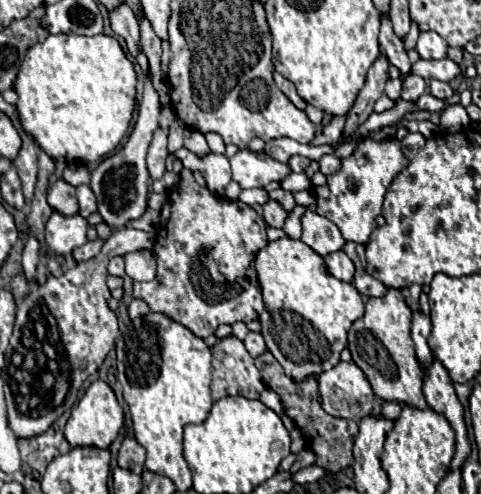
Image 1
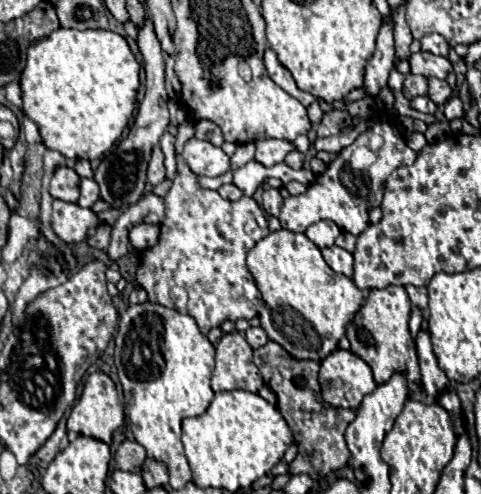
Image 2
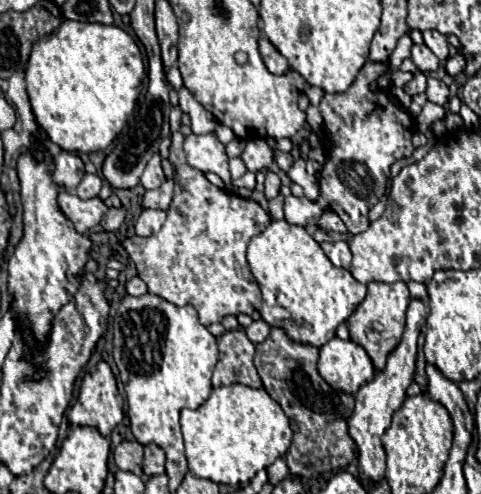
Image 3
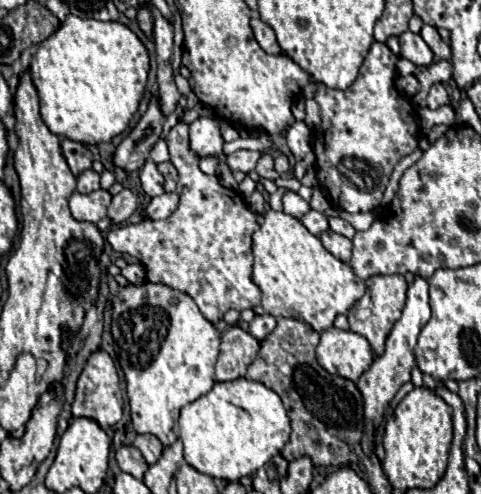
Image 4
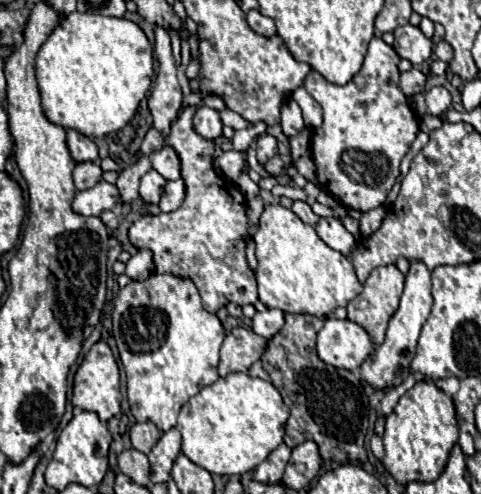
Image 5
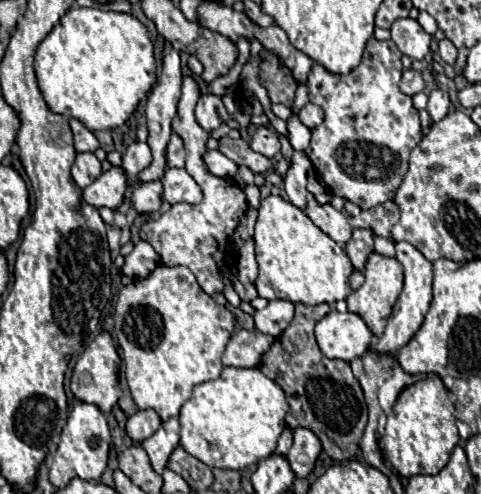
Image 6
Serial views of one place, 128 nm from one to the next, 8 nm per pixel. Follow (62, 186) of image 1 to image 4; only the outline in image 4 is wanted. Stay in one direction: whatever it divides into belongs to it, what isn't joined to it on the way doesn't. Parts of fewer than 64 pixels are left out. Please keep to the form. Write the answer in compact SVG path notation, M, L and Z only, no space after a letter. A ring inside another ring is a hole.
M60 138L60 144L62 144L62 152L64 152L64 158L70 166L70 170L78 176L82 170L88 170L92 168L92 162L94 162L94 156L92 152L80 144L80 142L74 142L74 140L68 140L68 138Z

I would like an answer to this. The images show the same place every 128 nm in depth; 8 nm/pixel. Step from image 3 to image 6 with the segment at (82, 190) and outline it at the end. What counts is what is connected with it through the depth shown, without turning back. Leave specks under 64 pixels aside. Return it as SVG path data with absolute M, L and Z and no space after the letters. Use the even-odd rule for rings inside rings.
M80 152L76 156L76 162L72 166L72 178L80 188L90 186L96 176L100 176L100 160L94 156L94 152Z

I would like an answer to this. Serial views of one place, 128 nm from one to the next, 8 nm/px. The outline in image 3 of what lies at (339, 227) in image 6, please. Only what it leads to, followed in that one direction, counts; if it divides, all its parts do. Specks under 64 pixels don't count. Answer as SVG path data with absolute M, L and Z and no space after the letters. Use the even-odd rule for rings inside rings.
M340 240L340 242L322 242L320 244L324 254L330 258L330 262L334 266L340 266L340 268L350 268L350 262L352 262L352 254L350 254L350 248L348 248L348 242Z

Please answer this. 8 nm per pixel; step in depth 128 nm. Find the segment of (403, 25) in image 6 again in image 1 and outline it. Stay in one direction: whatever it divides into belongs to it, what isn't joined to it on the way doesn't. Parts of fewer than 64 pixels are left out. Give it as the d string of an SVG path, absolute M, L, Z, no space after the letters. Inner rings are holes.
M420 58L418 62L412 64L412 74L422 76L424 80L436 78L436 80L442 80L442 82L450 82L452 78L456 78L460 74L460 68L450 58L442 58L442 60Z

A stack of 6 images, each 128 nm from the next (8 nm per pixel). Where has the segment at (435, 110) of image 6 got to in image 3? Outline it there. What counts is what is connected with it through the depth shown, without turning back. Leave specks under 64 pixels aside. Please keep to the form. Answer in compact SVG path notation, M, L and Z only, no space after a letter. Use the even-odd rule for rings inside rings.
M430 76L430 78L428 78L426 96L428 96L428 100L430 100L430 102L444 106L444 104L448 102L448 86L446 86L442 80L438 80L438 78L432 78L432 76Z

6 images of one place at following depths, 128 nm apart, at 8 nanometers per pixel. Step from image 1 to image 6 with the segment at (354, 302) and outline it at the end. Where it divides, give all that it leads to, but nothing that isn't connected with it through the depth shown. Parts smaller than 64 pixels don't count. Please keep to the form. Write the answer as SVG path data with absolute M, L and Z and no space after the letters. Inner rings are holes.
M270 194L260 202L256 232L256 262L260 268L256 290L266 300L292 300L294 304L334 304L352 290L348 278L354 272L344 248L324 234L300 208Z

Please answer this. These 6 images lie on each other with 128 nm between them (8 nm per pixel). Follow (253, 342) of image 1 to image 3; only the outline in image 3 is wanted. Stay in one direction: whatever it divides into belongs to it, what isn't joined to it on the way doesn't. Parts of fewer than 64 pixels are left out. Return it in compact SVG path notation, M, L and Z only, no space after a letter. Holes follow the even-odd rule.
M256 320L256 322L252 322L252 324L246 328L246 336L248 336L254 344L264 342L264 340L268 338L268 334L270 334L270 326L268 326L264 320Z

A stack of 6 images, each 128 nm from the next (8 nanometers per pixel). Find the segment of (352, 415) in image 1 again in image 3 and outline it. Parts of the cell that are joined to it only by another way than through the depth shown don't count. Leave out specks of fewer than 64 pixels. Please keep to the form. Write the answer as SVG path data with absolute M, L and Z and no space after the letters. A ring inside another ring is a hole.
M334 336L320 348L318 372L332 388L354 394L364 380L372 380L374 364L360 344Z

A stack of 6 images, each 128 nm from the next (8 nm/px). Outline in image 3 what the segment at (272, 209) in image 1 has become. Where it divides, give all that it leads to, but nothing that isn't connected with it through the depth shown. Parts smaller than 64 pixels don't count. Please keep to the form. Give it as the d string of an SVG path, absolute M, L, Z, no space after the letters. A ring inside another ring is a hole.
M266 172L266 182L264 182L264 186L266 186L266 198L268 198L268 200L274 198L274 196L280 192L280 178L278 178L278 174Z

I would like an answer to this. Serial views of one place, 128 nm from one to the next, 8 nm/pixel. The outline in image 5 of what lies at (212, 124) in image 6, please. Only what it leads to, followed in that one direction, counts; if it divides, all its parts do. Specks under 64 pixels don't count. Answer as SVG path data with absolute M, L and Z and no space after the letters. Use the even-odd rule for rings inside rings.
M200 106L194 114L194 128L196 128L196 132L200 132L208 140L216 140L218 136L222 136L223 123L218 110L208 108L208 106Z

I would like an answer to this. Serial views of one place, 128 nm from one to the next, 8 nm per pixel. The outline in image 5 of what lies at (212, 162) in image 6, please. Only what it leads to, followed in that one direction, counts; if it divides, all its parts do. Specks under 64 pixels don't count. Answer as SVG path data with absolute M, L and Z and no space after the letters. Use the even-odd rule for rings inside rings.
M230 150L230 152L222 152L216 160L214 160L214 168L228 178L228 180L238 180L238 176L242 174L244 170L244 162L246 162L246 154L244 152L236 152L236 150Z

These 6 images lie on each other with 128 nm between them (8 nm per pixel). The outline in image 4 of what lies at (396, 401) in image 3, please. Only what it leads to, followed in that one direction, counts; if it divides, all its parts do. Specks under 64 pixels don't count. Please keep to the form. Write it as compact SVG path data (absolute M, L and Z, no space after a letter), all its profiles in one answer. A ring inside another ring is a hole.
M416 276L414 282L408 286L406 292L406 306L402 308L402 316L396 320L394 328L390 330L386 338L386 350L382 356L378 356L370 368L358 378L358 388L364 396L364 418L370 420L374 426L380 424L384 410L388 408L394 394L400 390L404 382L410 382L410 370L416 364L414 362L414 346L418 340L420 330L430 320L430 304L428 304L428 280L422 276Z

